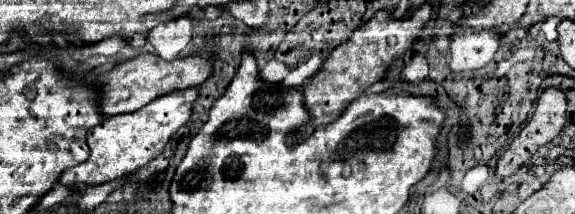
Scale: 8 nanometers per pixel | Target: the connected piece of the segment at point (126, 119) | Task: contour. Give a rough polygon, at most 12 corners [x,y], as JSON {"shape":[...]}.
{"shape":[[199,87],[107,117],[89,159],[59,181],[99,185],[141,169],[191,119]]}

